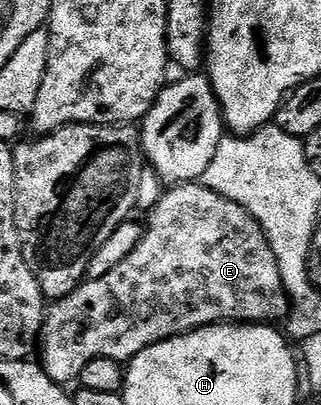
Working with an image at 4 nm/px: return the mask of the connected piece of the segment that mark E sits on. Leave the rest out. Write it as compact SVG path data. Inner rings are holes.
M203 182L178 183L169 186L167 190L168 192L153 205L152 212L148 215L148 227L146 223L146 230L141 234L138 245L126 257L126 261L119 263L115 269L110 269L110 273L106 273L106 277L88 279L81 283L65 299L55 300L45 310L44 327L40 330L38 340L38 362L56 383L68 385L71 379L72 382L79 380L82 369L86 369L86 365L90 365L90 361L94 361L98 357L113 359L124 365L127 364L129 359L132 359L138 353L142 353L142 349L146 349L150 345L166 341L172 335L185 335L188 331L197 331L199 327L208 327L211 323L231 323L235 321L238 323L276 325L279 324L279 319L280 322L287 320L290 314L288 294L284 292L282 273L278 269L274 249L270 249L270 241L266 237L262 225L258 225L258 221L254 221L254 217L250 213L246 213L246 209L242 209L242 205L214 193L214 189L204 186Z

